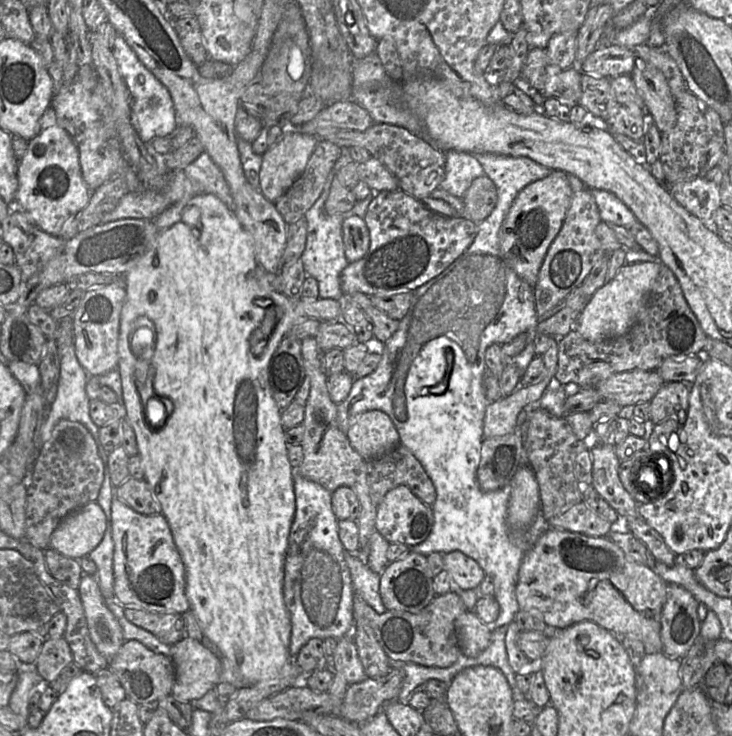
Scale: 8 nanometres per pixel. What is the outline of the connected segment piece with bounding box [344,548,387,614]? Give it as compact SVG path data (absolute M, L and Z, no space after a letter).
M344 548L344 556L351 574L354 589L378 614L387 611L380 595L381 574L369 568L366 561Z

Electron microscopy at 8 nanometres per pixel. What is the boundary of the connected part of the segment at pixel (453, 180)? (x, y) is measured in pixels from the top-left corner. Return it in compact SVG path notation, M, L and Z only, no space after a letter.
M456 150L447 151L445 177L439 187L461 198L472 181L483 175L484 169L473 154Z

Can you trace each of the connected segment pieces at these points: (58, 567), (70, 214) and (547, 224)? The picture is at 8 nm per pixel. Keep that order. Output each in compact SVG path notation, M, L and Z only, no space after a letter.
M51 547L44 550L44 556L47 569L54 579L70 588L78 590L84 574L79 561L69 558Z
M49 106L40 119L40 132L28 142L27 151L17 168L18 191L15 201L28 212L39 229L57 237L62 226L80 212L88 203L91 191L82 177L79 150L70 135L56 121L54 109Z
M553 170L547 177L531 182L515 198L499 231L500 248L512 269L534 288L545 255L559 233L573 190L569 175Z

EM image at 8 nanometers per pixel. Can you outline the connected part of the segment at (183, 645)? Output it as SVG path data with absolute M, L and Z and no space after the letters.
M185 638L171 646L175 682L171 695L190 703L200 699L219 683L220 657L198 640Z

